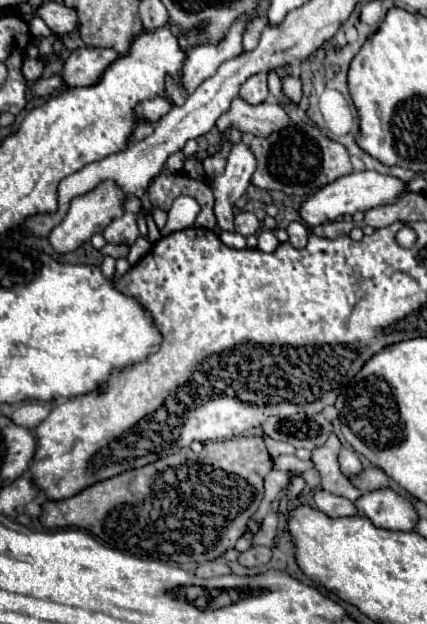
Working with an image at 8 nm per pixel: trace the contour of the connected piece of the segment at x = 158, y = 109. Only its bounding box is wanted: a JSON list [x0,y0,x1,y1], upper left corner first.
[136,98,172,122]

